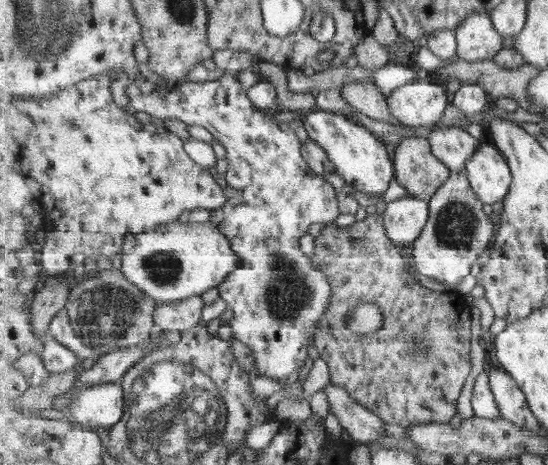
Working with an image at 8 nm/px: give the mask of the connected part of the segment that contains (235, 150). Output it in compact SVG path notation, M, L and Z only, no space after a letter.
M225 73L214 81L203 82L191 82L187 81L182 86L178 86L175 90L167 93L166 96L160 96L157 92L153 91L150 94L141 94L137 89L138 84L131 84L128 89L128 96L131 97L129 105L137 111L143 111L151 116L155 116L155 110L157 110L157 116L161 120L180 120L186 125L196 124L197 126L203 126L213 138L217 140L226 150L226 160L228 163L227 172L225 173L226 184L233 190L237 190L240 196L237 197L239 204L233 204L232 206L226 206L224 219L219 223L221 232L228 236L233 250L237 253L238 264L237 268L227 276L228 280L220 285L218 291L220 292L220 298L225 300L228 305L228 309L233 313L233 317L230 319L229 324L232 330L232 338L241 340L249 350L251 350L251 356L255 360L255 368L260 377L284 380L289 378L293 372L301 372L301 368L305 364L305 358L307 358L307 352L309 352L309 346L314 345L314 337L320 328L320 321L324 318L324 315L328 312L329 306L332 304L332 285L328 282L327 275L317 269L313 259L306 256L301 252L301 238L307 236L311 224L323 223L333 224L339 216L339 202L337 202L337 190L333 188L333 184L329 184L324 175L316 175L312 170L308 161L305 160L302 152L303 143L297 138L295 130L289 126L289 123L279 123L277 119L273 119L268 111L260 109L248 96L248 90L243 88L243 84L239 82L237 75Z

